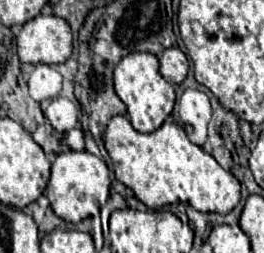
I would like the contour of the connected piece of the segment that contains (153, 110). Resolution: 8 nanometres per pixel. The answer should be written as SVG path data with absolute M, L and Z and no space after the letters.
M129 53L127 57L123 57L115 69L113 81L119 99L127 105L129 121L137 131L151 133L161 127L167 115L171 115L175 103L175 89L161 77L159 61L153 53Z

